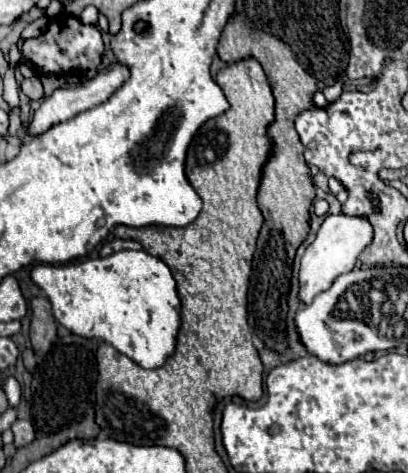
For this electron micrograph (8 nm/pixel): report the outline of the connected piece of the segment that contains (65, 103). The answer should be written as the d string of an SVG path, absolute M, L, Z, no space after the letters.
M117 63L113 67L107 67L103 71L99 71L93 79L87 79L75 87L65 87L65 89L55 89L55 93L51 97L45 97L41 107L33 113L33 119L29 123L29 133L31 135L41 135L43 131L47 131L51 125L55 123L61 123L61 121L67 121L71 117L75 117L77 113L81 111L87 111L87 109L93 109L101 103L105 103L127 79L129 79L129 69L123 65L123 63Z

